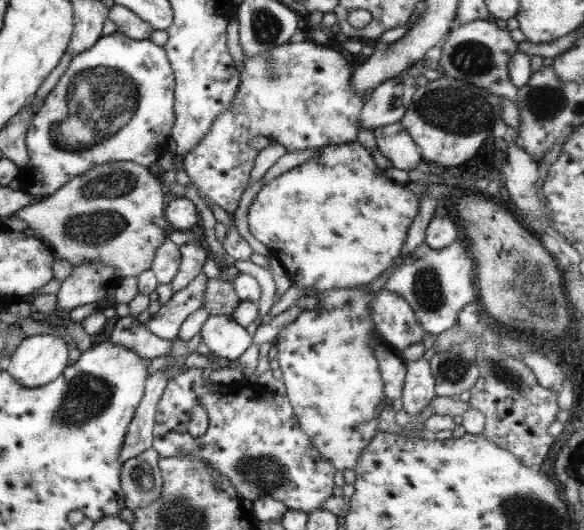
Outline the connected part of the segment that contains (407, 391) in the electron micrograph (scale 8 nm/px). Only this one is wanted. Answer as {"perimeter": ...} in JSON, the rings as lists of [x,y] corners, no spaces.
{"perimeter":[[[420,357],[418,360],[406,362],[399,398],[402,409],[408,414],[417,415],[435,397],[434,385],[428,360]]]}

